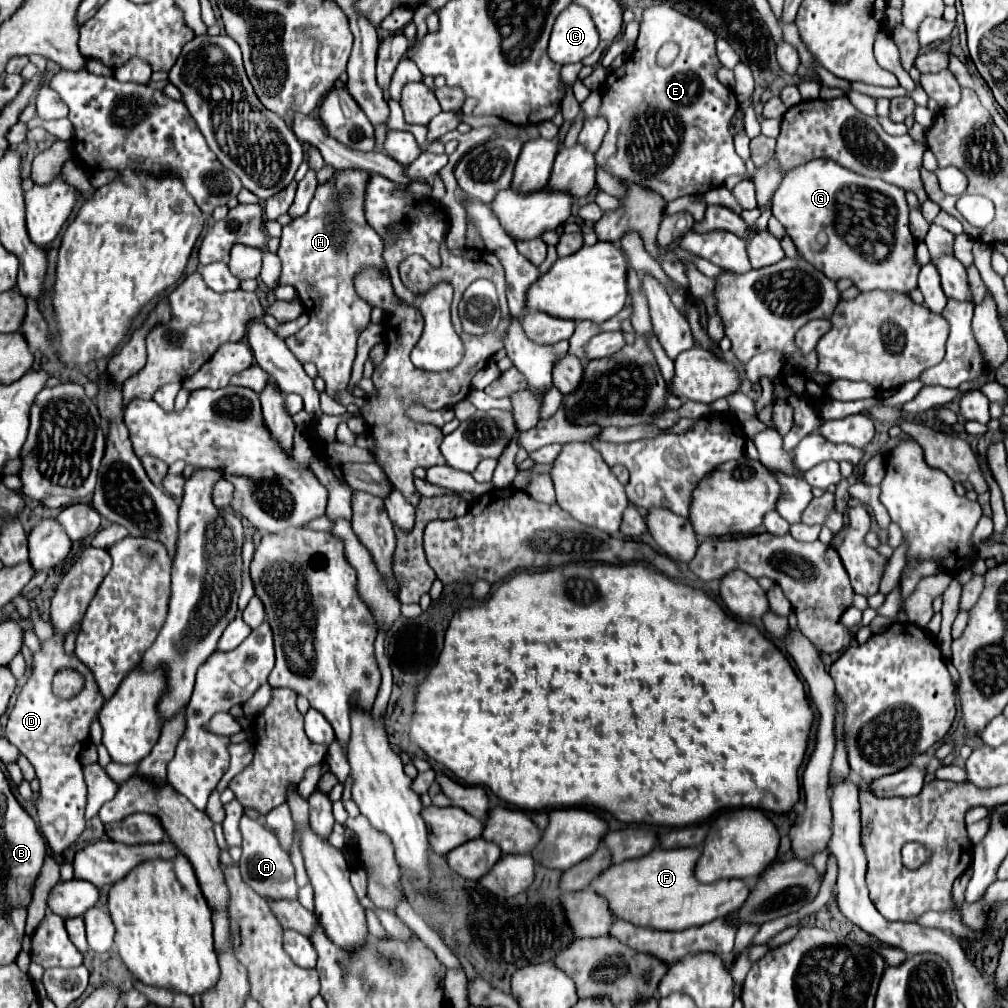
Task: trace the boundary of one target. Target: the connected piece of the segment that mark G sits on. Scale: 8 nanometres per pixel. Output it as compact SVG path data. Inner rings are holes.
M812 159L792 171L788 171L772 197L772 215L784 225L786 233L794 239L800 255L812 263L818 271L822 271L828 279L840 281L850 279L858 291L896 291L908 295L918 287L918 271L920 265L916 261L916 239L910 233L908 223L908 205L904 197L904 189L888 185L880 179L860 177L858 173L850 173L842 165L830 159ZM848 237L858 239L858 243L848 241ZM868 237L878 237L888 247L888 257L884 261L874 261L862 251L862 241Z

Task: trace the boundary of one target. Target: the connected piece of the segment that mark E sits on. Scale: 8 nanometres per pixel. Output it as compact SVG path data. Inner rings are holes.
M668 5L646 7L642 13L640 35L634 53L620 69L610 71L606 83L600 89L600 111L608 121L608 131L600 149L596 151L598 165L622 181L636 181L648 189L656 189L666 199L676 199L698 189L720 187L726 177L744 173L746 165L734 151L732 135L728 131L728 123L736 113L736 95L718 81L716 73L720 67L722 63L714 51L714 33L704 23L676 13L676 9ZM666 41L678 43L680 55L672 67L658 67L656 53Z

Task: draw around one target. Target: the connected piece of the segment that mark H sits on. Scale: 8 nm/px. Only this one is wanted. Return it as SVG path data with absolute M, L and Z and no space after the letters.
M362 169L336 171L336 177L318 185L308 211L284 227L282 241L278 247L278 257L282 261L278 285L292 285L310 317L308 327L302 327L296 335L288 337L286 345L298 361L316 365L318 375L326 381L326 391L330 397L334 397L338 391L344 391L348 387L352 363L356 357L356 341L360 333L368 327L370 313L372 313L372 305L356 293L354 277L366 267L376 267L386 273L386 265L382 259L384 243L380 241L376 231L366 223L364 217L364 195L366 195L368 179L370 173Z

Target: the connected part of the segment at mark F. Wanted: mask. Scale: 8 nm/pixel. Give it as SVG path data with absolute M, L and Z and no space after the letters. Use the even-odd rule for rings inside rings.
M654 849L640 859L610 865L610 869L600 873L590 887L608 901L616 919L624 919L632 925L672 931L704 925L736 911L742 901L746 901L748 885L742 879L720 879L710 885L700 883L694 877L698 857L698 849Z

